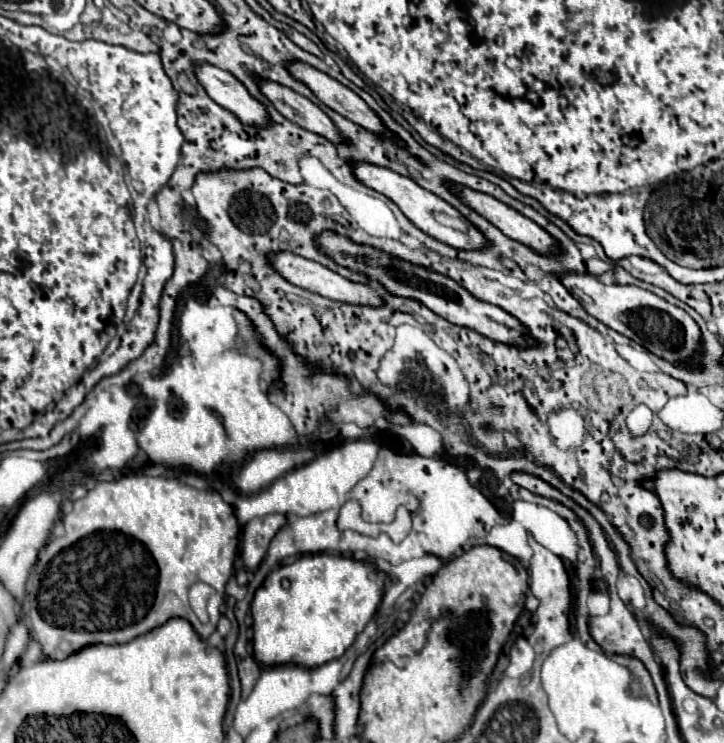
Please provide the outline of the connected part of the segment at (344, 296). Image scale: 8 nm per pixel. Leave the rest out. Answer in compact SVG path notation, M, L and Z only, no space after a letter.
M278 252L278 256L274 256L272 260L274 268L278 272L282 272L282 276L286 276L286 280L290 280L294 286L300 286L300 288L306 288L310 292L316 292L320 296L326 296L330 300L336 300L336 302L346 302L346 304L356 304L356 306L384 306L384 298L378 294L378 290L372 286L372 284L358 284L358 282L352 282L336 272L332 272L330 268L318 264L318 262L312 262L312 260L306 260L302 256L294 256L290 252Z

